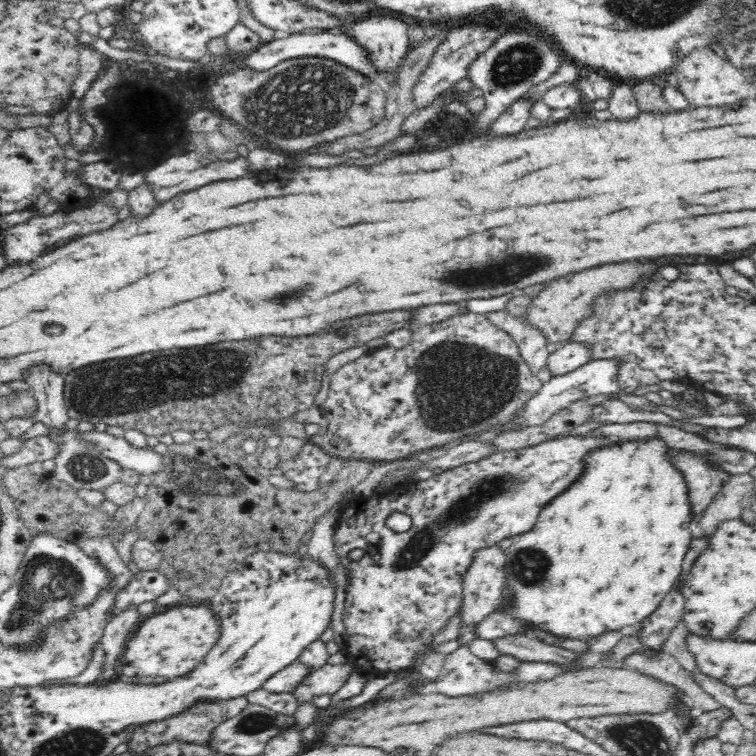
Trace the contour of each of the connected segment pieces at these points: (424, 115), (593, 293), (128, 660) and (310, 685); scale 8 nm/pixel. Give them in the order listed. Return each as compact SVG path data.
M468 78L462 79L460 82L457 82L449 93L446 93L444 96L440 96L434 100L434 102L427 107L418 109L414 111L411 115L409 115L401 129L403 130L403 134L405 133L416 133L419 134L421 130L423 130L428 124L428 120L432 120L432 118L436 118L440 111L443 111L443 106L448 103L453 103L456 98L462 94L462 92L468 92L472 88L472 83L468 81Z
M620 262L620 264L606 264L606 266L598 266L598 268L590 268L578 274L570 274L570 276L558 277L545 284L545 287L532 299L524 321L534 327L546 337L546 341L560 345L567 342L572 336L576 324L592 314L592 300L602 294L608 292L609 289L628 288L636 282L640 282L646 276L656 274L658 266L654 262Z
M206 602L180 604L160 609L142 623L126 642L124 654L117 663L117 679L166 676L178 678L202 662L208 650L220 638L220 624Z
M347 662L344 664L326 663L323 667L314 669L314 672L295 688L293 695L299 702L306 703L314 696L334 694L346 684L348 677L352 674L354 670Z

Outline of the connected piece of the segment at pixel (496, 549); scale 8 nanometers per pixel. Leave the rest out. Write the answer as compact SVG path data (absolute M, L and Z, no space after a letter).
M497 544L480 548L480 550L474 552L474 560L472 560L463 578L463 603L461 604L463 627L461 628L461 637L467 643L474 638L474 633L472 633L474 624L478 624L484 617L493 613L494 606L502 598L503 588L507 584L506 561L505 550Z

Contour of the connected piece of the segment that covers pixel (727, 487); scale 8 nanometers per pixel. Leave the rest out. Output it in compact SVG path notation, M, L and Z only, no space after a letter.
M749 473L729 475L718 494L693 524L696 536L712 536L722 522L741 518L742 512L748 506L754 485L755 479Z

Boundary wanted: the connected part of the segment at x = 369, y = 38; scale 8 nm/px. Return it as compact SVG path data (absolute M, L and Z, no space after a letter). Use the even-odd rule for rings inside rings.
M381 13L353 24L353 38L364 49L378 73L398 72L408 54L408 24L394 14Z

